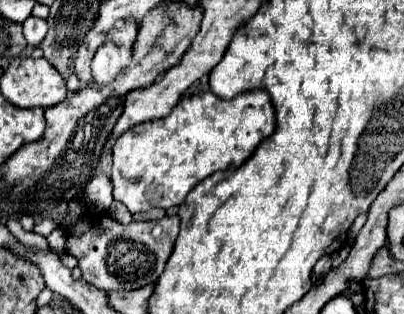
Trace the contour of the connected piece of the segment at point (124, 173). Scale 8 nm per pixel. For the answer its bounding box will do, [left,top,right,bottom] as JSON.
[111,91,275,213]

